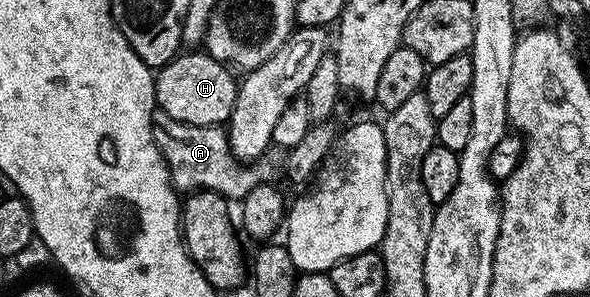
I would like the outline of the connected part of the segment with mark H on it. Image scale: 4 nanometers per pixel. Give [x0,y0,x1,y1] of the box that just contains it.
[154,51,239,126]

